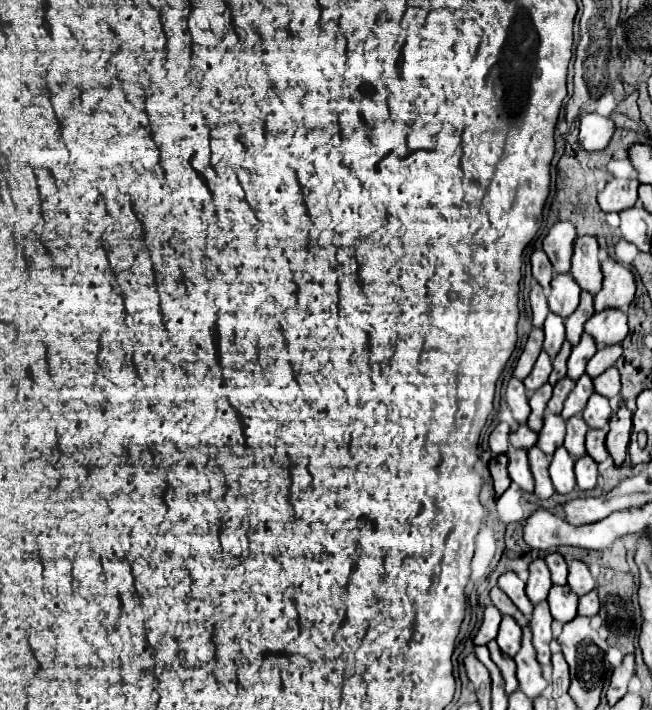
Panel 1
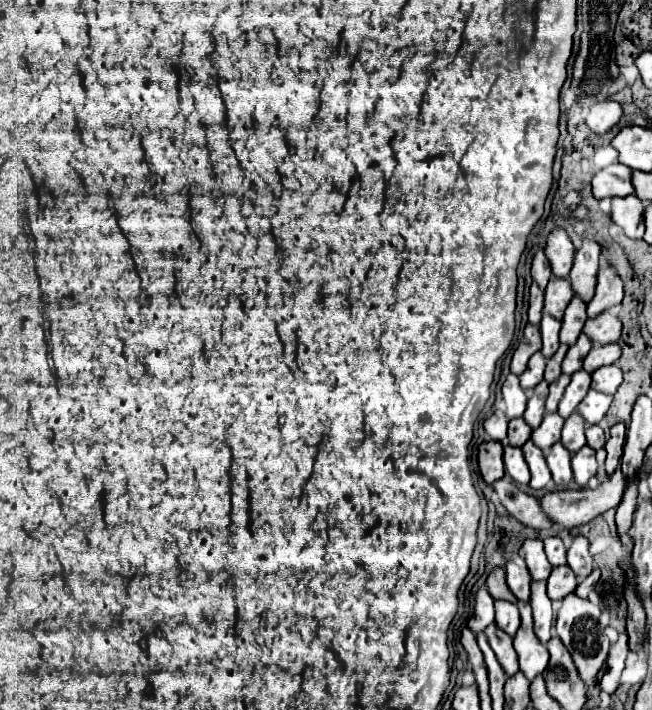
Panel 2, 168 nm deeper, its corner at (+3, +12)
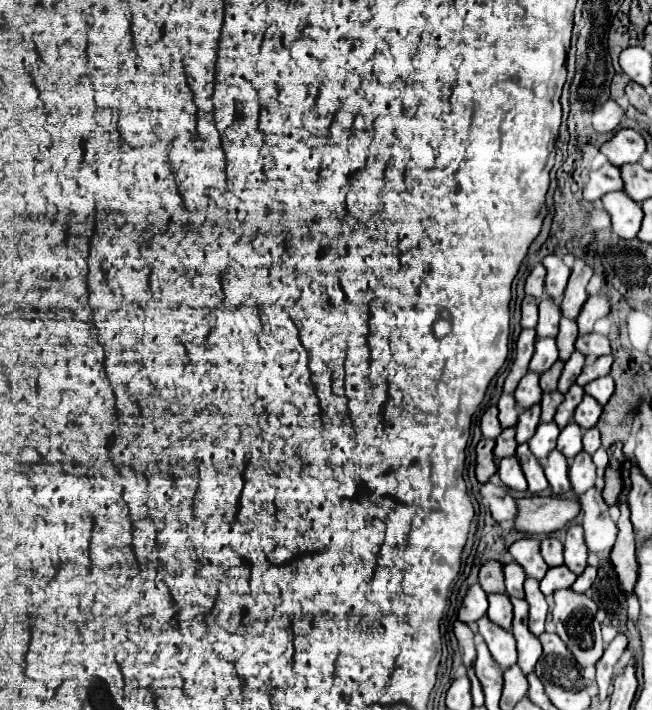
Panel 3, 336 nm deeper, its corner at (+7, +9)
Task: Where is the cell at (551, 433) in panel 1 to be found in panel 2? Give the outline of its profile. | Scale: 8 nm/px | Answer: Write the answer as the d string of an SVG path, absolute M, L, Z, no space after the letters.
M546 412L542 424L532 432L532 442L540 448L540 450L548 450L554 442L560 440L560 430L562 430L564 418L556 412Z

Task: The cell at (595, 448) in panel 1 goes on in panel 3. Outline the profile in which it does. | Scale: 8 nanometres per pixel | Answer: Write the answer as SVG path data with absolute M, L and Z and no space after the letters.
M592 427L592 429L588 429L584 433L584 451L590 453L590 455L594 455L594 451L598 447L600 447L600 431L596 427Z

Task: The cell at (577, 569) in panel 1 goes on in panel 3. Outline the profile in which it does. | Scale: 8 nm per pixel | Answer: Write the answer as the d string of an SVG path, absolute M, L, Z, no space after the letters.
M570 525L564 541L564 565L576 575L580 575L586 567L586 555L588 555L588 549L584 543L582 525Z

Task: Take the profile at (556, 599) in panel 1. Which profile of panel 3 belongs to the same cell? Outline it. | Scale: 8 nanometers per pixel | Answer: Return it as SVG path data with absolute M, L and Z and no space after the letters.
M566 565L550 567L548 573L544 575L544 579L540 581L540 589L542 589L542 593L548 597L548 595L552 595L552 593L558 591L558 589L568 589L568 587L572 587L574 581L576 581L576 575L574 575Z

